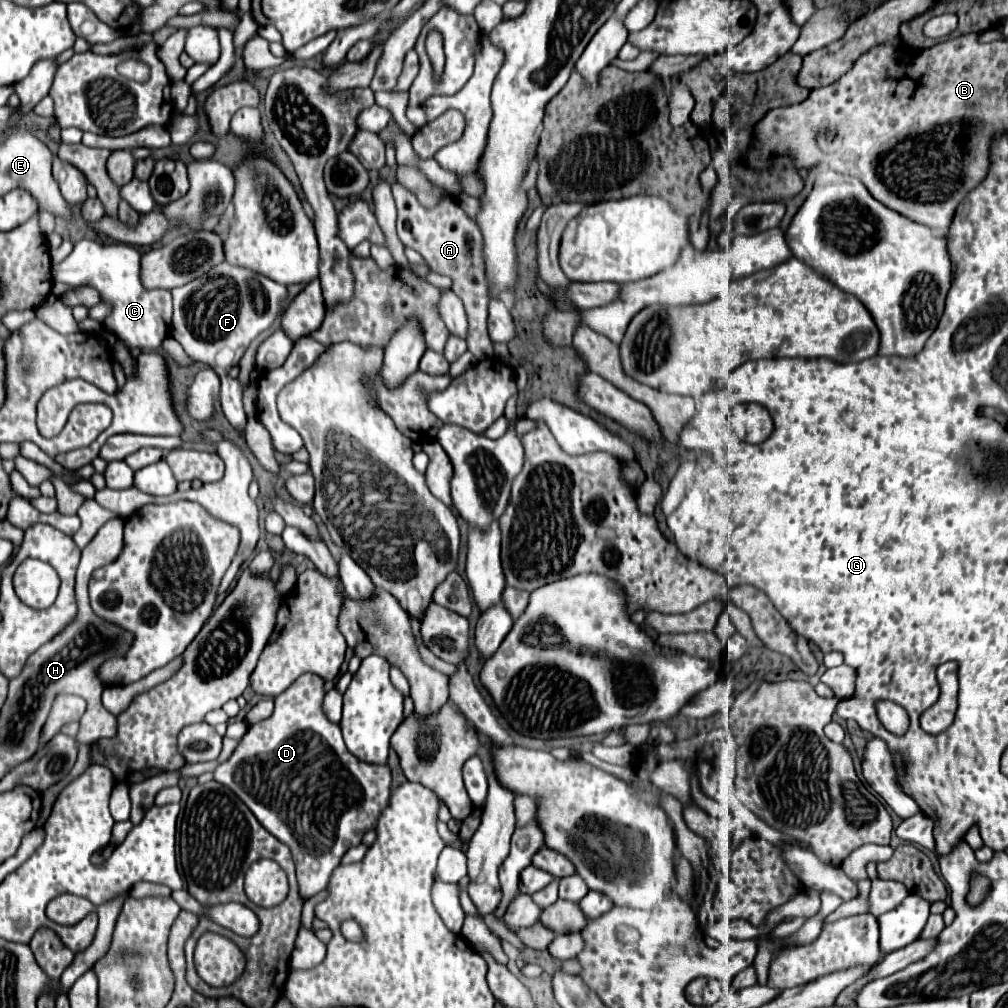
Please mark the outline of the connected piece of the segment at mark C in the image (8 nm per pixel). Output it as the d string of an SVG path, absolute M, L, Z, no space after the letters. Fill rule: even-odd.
M82 239L74 243L72 253L62 261L52 265L54 281L60 281L72 289L92 287L100 293L102 303L112 305L112 313L102 321L102 325L112 331L128 349L158 351L162 341L170 335L172 323L172 297L166 289L146 289L140 281L140 253L132 245L124 243L98 243L92 239Z

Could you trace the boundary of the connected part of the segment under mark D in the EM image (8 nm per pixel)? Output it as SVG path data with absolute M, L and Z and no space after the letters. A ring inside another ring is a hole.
M306 673L306 675L302 675L300 679L296 679L296 683L292 683L282 695L276 697L276 707L274 707L272 717L268 717L268 719L262 721L262 723L252 725L252 727L246 731L246 735L242 737L238 749L232 753L232 757L230 757L228 761L220 763L220 765L214 769L214 781L218 781L218 783L226 785L228 789L232 789L232 791L248 805L248 809L256 815L256 819L260 821L260 825L262 825L266 831L270 831L276 839L280 839L284 845L290 847L292 857L294 857L294 863L296 863L298 887L300 887L304 899L310 899L310 897L318 895L318 893L322 891L322 887L328 885L328 879L330 879L332 871L340 865L342 855L344 855L350 847L358 845L358 843L362 841L362 835L364 835L366 831L370 831L372 827L376 827L376 821L378 821L380 811L388 805L390 781L392 781L392 779L390 779L390 769L388 769L388 765L372 765L372 763L358 761L358 759L346 749L346 745L344 745L344 741L342 741L340 725L338 725L338 723L332 723L330 719L326 719L326 715L324 715L324 711L322 711L322 699L324 699L324 695L326 695L326 691L324 691L324 681L322 681L318 675Z

